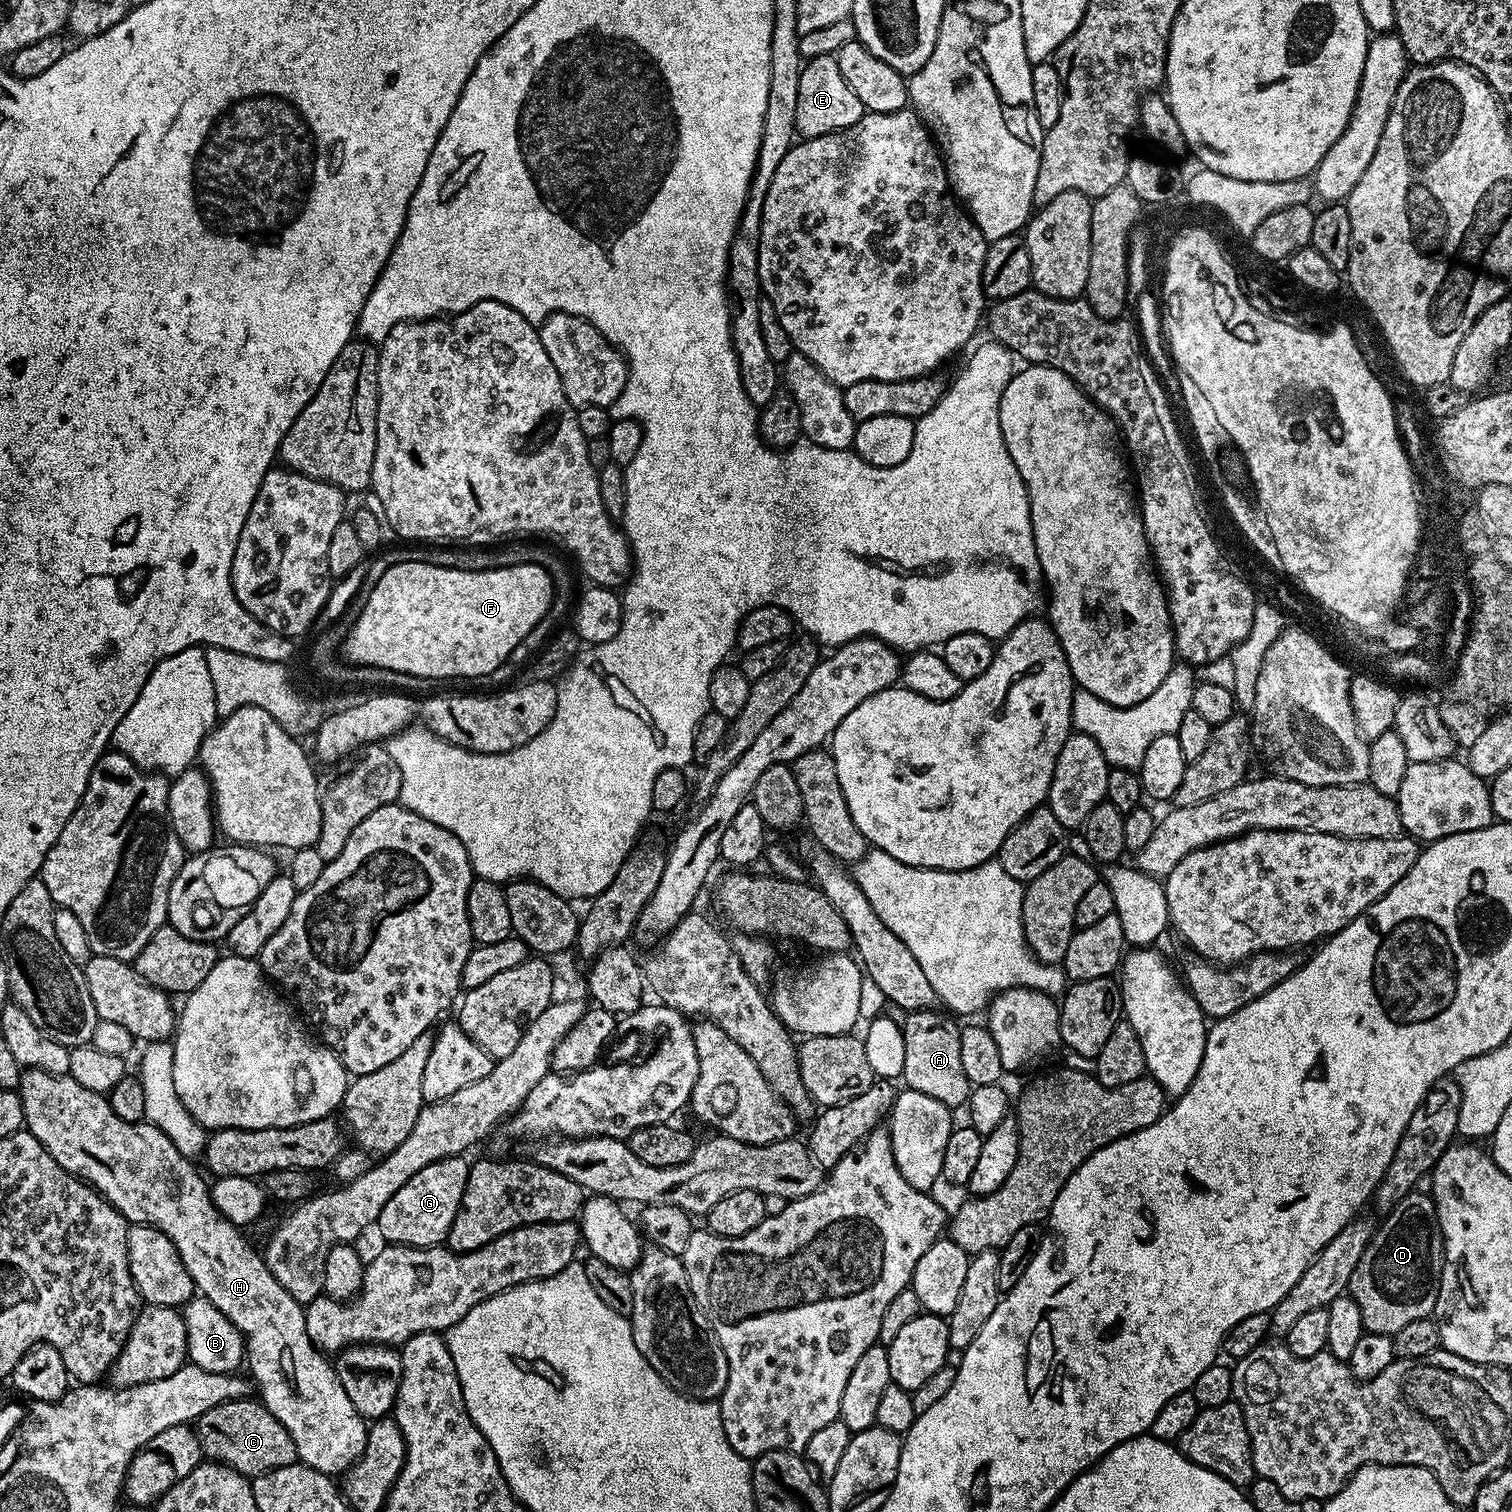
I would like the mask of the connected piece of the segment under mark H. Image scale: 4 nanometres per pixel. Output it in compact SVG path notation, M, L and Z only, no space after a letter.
M30 1068L21 1075L18 1091L27 1131L31 1132L34 1138L38 1138L38 1142L42 1142L42 1146L52 1155L54 1162L58 1162L58 1166L62 1166L68 1173L84 1181L85 1184L92 1185L105 1200L111 1202L122 1213L129 1224L145 1224L151 1228L157 1228L162 1234L166 1234L166 1238L170 1238L170 1242L174 1242L174 1246L182 1258L182 1266L186 1266L197 1293L212 1302L244 1336L246 1368L249 1368L247 1371L250 1373L255 1389L258 1391L258 1399L261 1404L267 1406L270 1414L274 1414L274 1418L278 1418L278 1422L282 1422L282 1426L286 1426L286 1430L294 1438L299 1463L310 1466L319 1472L324 1472L330 1477L347 1472L355 1464L356 1459L366 1450L369 1425L364 1417L358 1414L358 1410L354 1410L354 1402L350 1402L342 1382L338 1382L335 1363L325 1353L321 1352L314 1342L310 1342L310 1334L306 1334L305 1305L299 1304L282 1286L282 1282L278 1282L278 1278L274 1278L274 1274L270 1274L268 1263L264 1261L263 1255L257 1249L256 1252L252 1249L251 1244L244 1238L245 1233L236 1225L231 1224L214 1206L209 1181L206 1182L200 1177L201 1169L199 1167L196 1169L192 1165L195 1163L189 1157L178 1154L178 1150L174 1150L174 1142L170 1142L170 1138L166 1138L166 1134L162 1134L162 1130L158 1130L153 1124L147 1122L138 1124L122 1122L122 1118L118 1118L118 1114L114 1114L114 1110L110 1110L110 1102L105 1093L86 1090L86 1086L78 1086L78 1082L74 1082L69 1075L52 1076L48 1072Z

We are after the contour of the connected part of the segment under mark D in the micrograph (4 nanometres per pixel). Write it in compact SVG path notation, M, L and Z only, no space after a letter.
M1417 1190L1402 1198L1402 1202L1395 1204L1383 1219L1373 1231L1372 1240L1350 1278L1347 1295L1354 1298L1362 1312L1365 1332L1395 1337L1402 1326L1410 1326L1410 1322L1418 1322L1418 1318L1429 1318L1436 1311L1440 1269L1444 1267L1444 1236L1436 1217L1436 1203L1427 1191Z

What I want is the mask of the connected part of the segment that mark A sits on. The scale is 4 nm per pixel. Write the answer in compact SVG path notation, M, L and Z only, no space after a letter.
M940 1010L910 1012L903 1019L906 1050L902 1067L903 1083L907 1087L918 1090L918 1094L938 1098L938 1102L942 1102L953 1110L959 1109L959 1104L960 1107L967 1105L968 1095L972 1092L973 1085L969 1084L966 1074L962 1070L961 1025L955 1024L952 1021L955 1019L951 1015Z

